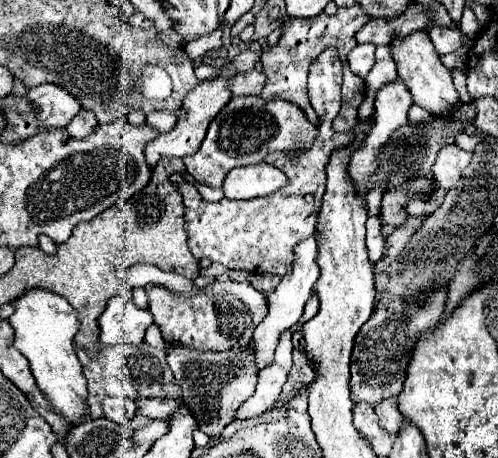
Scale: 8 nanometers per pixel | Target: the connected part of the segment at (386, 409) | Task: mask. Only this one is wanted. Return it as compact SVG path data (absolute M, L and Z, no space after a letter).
M385 400L381 406L375 408L375 412L377 412L377 416L379 416L379 424L381 424L381 428L383 428L387 434L397 436L405 420L403 420L401 412L397 410L395 400Z

